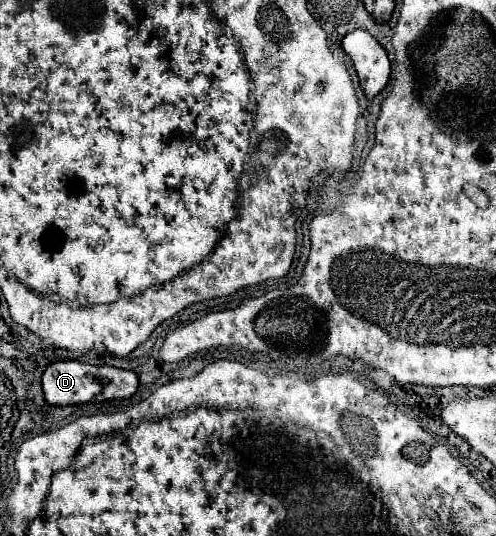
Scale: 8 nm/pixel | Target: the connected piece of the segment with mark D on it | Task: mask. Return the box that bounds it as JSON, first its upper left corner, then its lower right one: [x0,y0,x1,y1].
[43,360,137,404]

